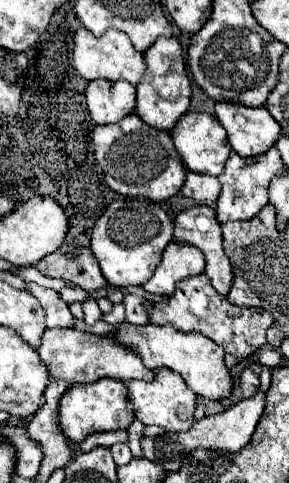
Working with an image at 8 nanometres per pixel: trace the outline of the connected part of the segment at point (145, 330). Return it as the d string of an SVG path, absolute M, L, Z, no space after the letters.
M121 323L121 331L117 331L113 335L113 339L117 339L119 343L125 343L127 347L131 347L149 369L159 369L159 367L167 367L171 371L177 371L185 383L189 385L189 389L201 397L207 399L229 399L231 391L233 391L233 375L231 371L225 367L225 349L217 343L213 343L211 339L207 339L205 335L199 333L181 333L175 327L159 327L159 325L129 325L129 323Z

